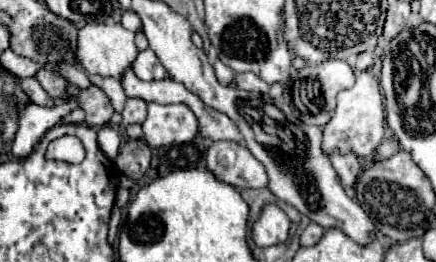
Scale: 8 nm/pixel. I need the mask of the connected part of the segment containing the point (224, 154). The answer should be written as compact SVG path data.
M215 141L207 151L207 169L233 187L263 189L267 173L263 165L235 141Z

